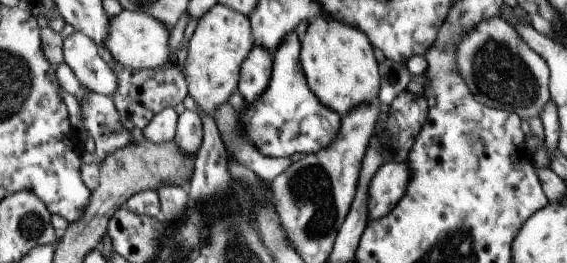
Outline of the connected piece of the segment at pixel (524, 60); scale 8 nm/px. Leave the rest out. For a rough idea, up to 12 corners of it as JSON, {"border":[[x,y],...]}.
{"border":[[501,17],[456,45],[482,105],[538,116],[549,67]]}

